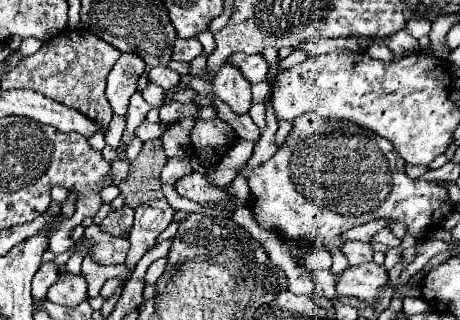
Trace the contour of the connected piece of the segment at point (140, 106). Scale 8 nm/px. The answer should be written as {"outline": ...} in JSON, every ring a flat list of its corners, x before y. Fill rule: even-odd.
{"outline":[[135,92,129,103,129,109,126,116,126,127,121,138,122,144,128,144,135,138,135,130,143,123,146,114,153,108,151,104,146,102,140,92]]}

